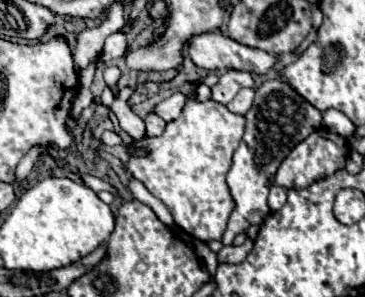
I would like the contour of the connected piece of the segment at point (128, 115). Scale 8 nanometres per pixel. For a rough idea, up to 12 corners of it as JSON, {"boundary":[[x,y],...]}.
{"boundary":[[106,89],[104,103],[116,113],[122,131],[132,139],[146,135],[144,121],[128,103],[133,90],[114,99]]}

